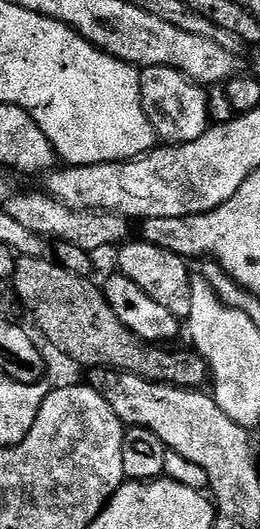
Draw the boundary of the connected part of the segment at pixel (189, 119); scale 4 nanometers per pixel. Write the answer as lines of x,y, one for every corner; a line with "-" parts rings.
166,66
143,69
138,91
142,110
165,145
194,142
194,138
202,138
202,134
210,127
207,91
201,85
193,84
178,70

